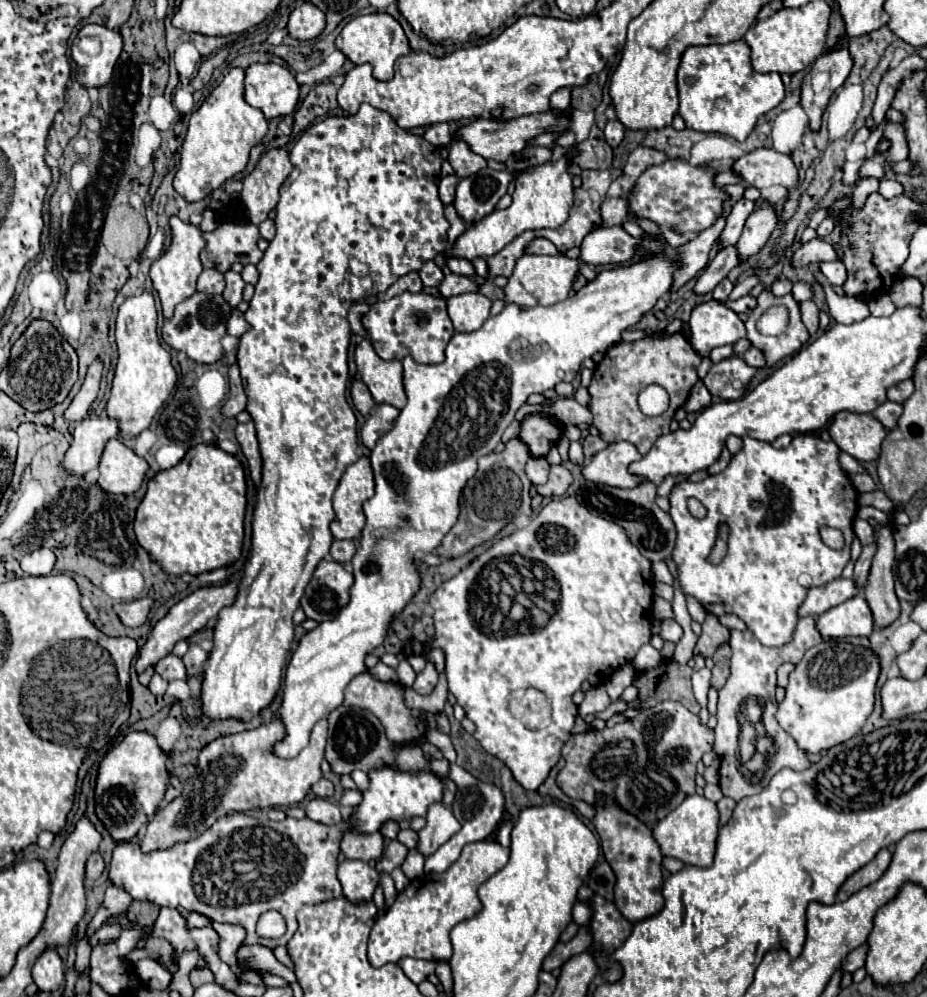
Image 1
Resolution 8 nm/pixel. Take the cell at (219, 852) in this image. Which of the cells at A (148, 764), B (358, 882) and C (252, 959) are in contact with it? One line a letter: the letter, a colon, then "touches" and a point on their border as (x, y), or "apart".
A: touches (124, 842)
B: touches (338, 880)
C: touches (259, 944)

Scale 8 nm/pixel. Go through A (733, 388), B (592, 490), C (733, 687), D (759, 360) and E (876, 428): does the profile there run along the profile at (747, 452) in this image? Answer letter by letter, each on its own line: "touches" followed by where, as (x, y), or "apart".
A: apart
B: touches (675, 530)
C: touches (772, 645)
D: apart
E: touches (836, 444)

